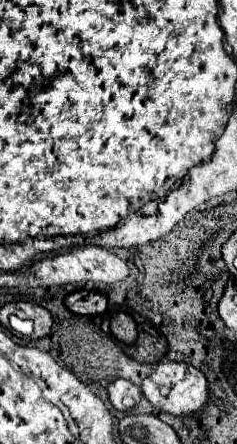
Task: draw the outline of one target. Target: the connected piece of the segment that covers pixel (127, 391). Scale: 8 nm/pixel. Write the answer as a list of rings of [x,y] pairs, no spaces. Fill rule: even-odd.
[[[123,378],[111,382],[107,392],[109,392],[111,404],[117,410],[131,410],[131,408],[137,406],[137,402],[141,398],[141,390],[135,384],[131,384],[129,380],[123,380]]]

